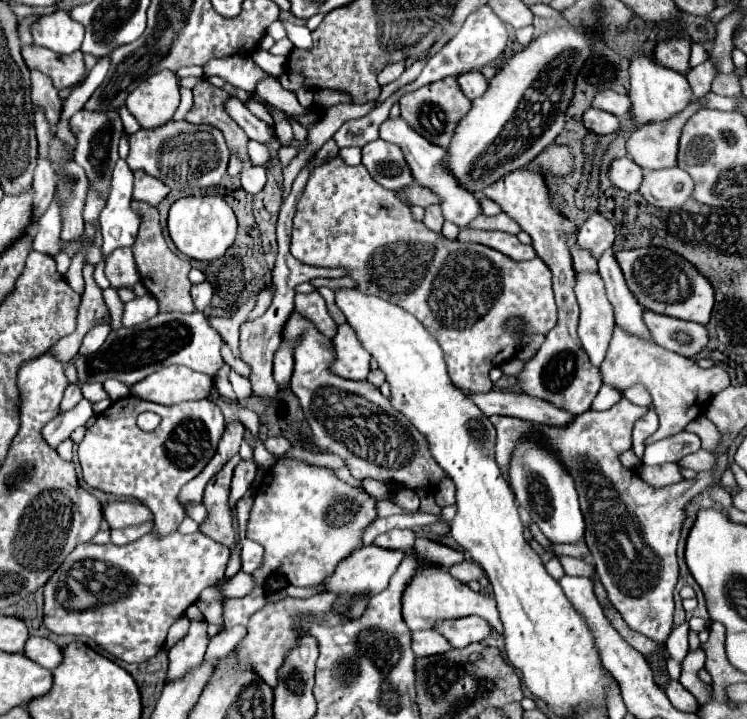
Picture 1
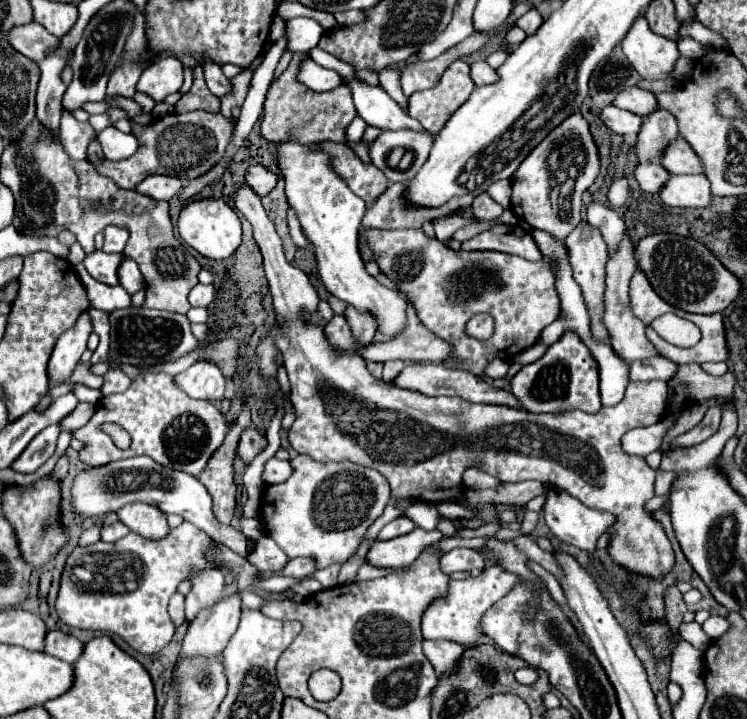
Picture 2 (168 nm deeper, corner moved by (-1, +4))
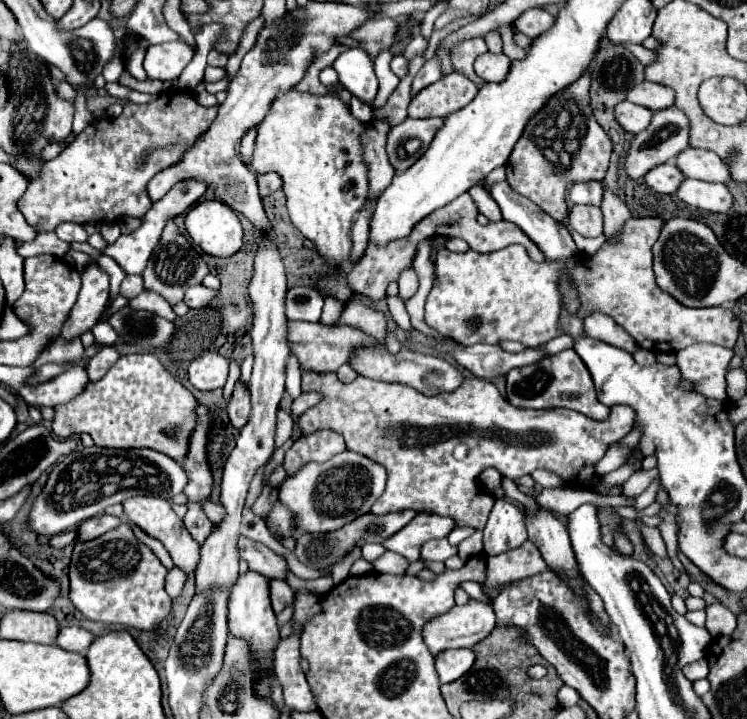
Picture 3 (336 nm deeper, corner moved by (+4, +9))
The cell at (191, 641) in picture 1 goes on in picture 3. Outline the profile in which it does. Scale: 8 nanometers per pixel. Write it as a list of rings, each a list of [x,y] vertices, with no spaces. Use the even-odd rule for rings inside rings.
[[[138,495],[138,497],[130,497],[124,501],[124,519],[138,525],[144,533],[148,533],[150,537],[158,539],[168,553],[172,555],[174,563],[184,571],[184,573],[192,573],[198,567],[198,559],[200,559],[200,545],[192,539],[192,535],[188,533],[188,529],[184,527],[182,519],[172,511],[170,501],[166,499],[158,499],[152,495]]]

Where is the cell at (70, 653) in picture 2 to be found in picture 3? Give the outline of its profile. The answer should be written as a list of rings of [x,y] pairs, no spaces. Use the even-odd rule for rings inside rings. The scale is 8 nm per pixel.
[[[62,627],[56,639],[56,645],[66,651],[86,653],[92,641],[94,641],[94,635],[82,627]]]

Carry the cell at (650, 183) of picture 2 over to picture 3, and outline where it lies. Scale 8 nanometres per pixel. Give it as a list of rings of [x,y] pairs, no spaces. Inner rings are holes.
[[[664,163],[654,167],[654,171],[646,173],[646,183],[658,191],[658,193],[666,193],[666,195],[674,195],[678,191],[678,187],[682,185],[682,179],[686,179],[678,167],[674,163]]]

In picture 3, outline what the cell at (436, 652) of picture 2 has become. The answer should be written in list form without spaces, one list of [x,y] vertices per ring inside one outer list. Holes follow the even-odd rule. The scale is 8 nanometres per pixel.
[[[448,649],[436,655],[436,669],[440,675],[440,683],[452,683],[460,679],[474,665],[472,649]]]

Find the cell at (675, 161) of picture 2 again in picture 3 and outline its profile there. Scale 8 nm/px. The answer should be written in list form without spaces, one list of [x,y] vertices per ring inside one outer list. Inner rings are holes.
[[[688,147],[674,159],[674,163],[686,177],[724,185],[730,181],[730,167],[726,167],[726,163],[714,151]]]

